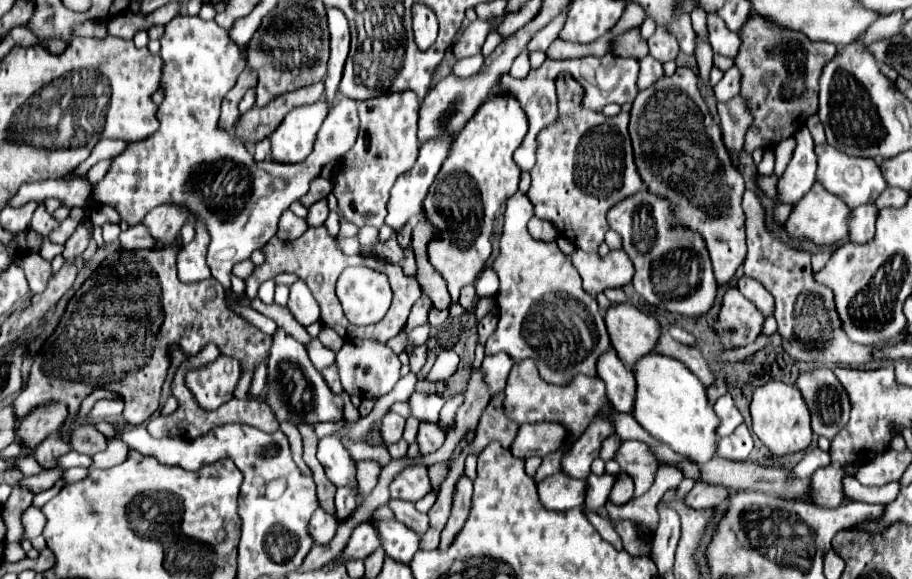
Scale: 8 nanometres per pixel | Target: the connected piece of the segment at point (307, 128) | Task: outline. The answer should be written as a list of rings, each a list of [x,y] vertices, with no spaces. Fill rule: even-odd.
[[[324,100],[294,108],[270,136],[270,160],[280,164],[302,162],[312,152],[316,132],[322,126],[328,110],[330,106]]]

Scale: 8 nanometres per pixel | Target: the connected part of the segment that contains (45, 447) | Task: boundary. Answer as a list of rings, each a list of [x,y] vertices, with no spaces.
[[[52,434],[52,438],[46,438],[44,442],[40,442],[40,446],[36,446],[34,458],[40,462],[44,470],[52,470],[58,466],[56,460],[64,456],[68,450],[70,450],[68,442],[64,442],[58,434]]]

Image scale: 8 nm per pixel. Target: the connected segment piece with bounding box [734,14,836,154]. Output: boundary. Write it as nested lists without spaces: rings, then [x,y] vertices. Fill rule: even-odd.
[[[752,14],[740,30],[742,46],[734,64],[742,72],[742,96],[746,96],[754,122],[746,132],[744,150],[752,154],[756,148],[770,148],[780,140],[796,134],[798,124],[804,126],[810,114],[818,112],[818,76],[834,54],[836,46],[828,42],[812,42],[800,32],[776,30],[762,18]]]

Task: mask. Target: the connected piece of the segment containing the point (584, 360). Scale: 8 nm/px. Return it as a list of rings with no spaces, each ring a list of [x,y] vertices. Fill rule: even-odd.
[[[516,192],[512,198],[508,198],[504,214],[504,230],[500,238],[500,254],[492,264],[492,268],[498,272],[498,278],[504,280],[504,284],[500,284],[500,290],[496,294],[498,328],[486,342],[486,354],[506,352],[514,358],[514,362],[520,362],[524,358],[534,358],[540,372],[548,372],[548,376],[552,374],[552,382],[556,384],[570,382],[580,372],[596,376],[596,358],[602,352],[610,350],[610,338],[604,326],[604,318],[598,312],[596,298],[584,292],[580,276],[570,256],[564,254],[556,242],[540,242],[530,236],[527,223],[533,216],[534,207],[524,192]]]

